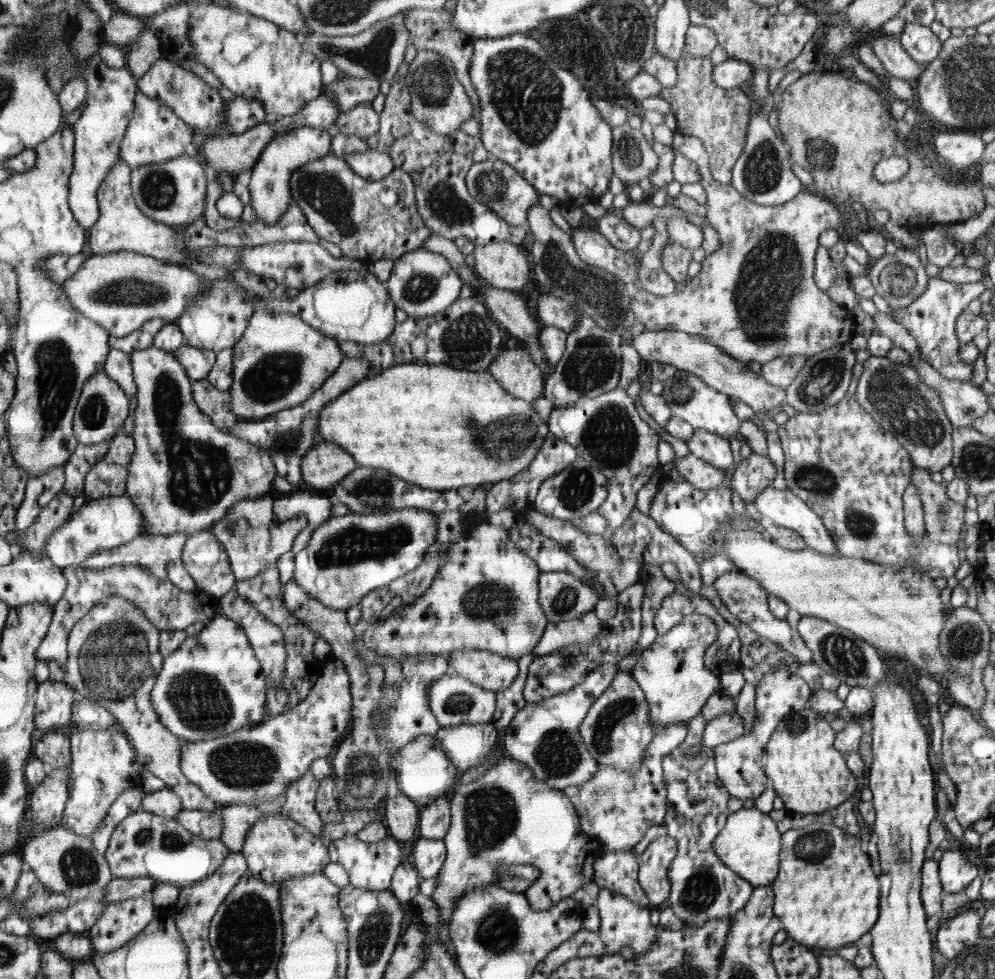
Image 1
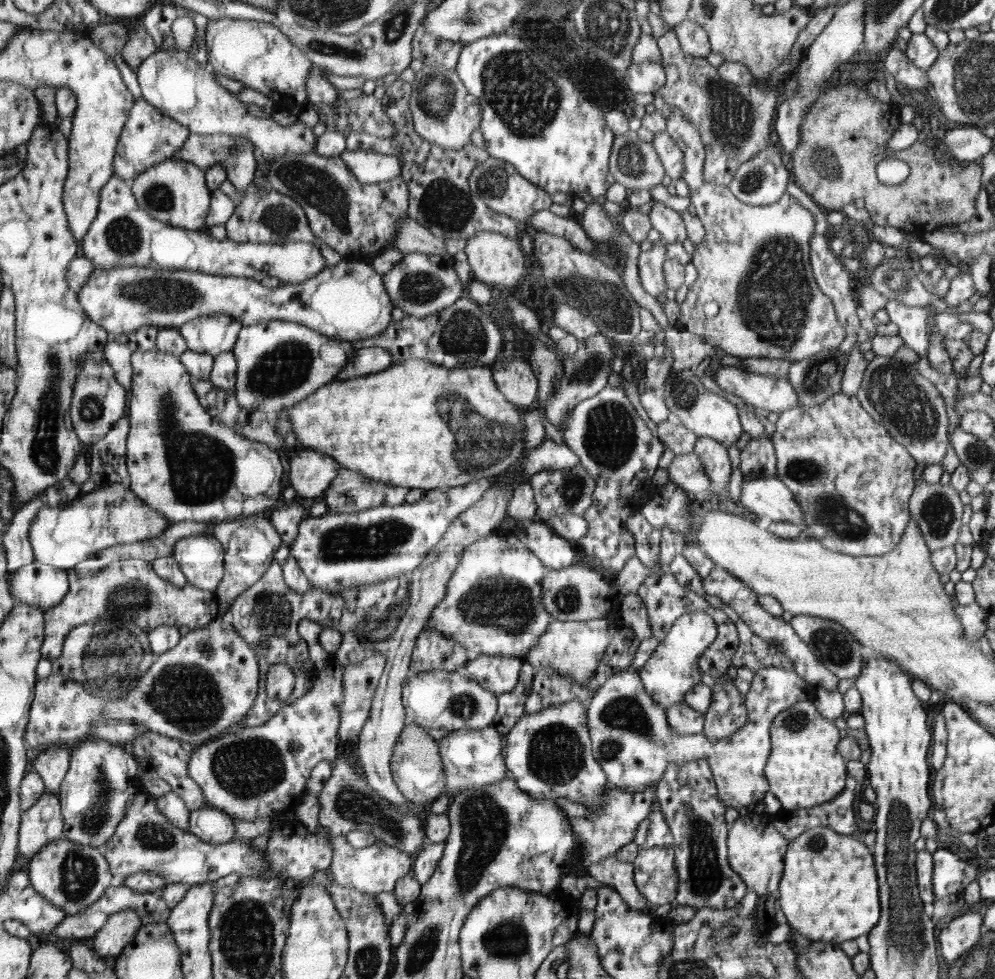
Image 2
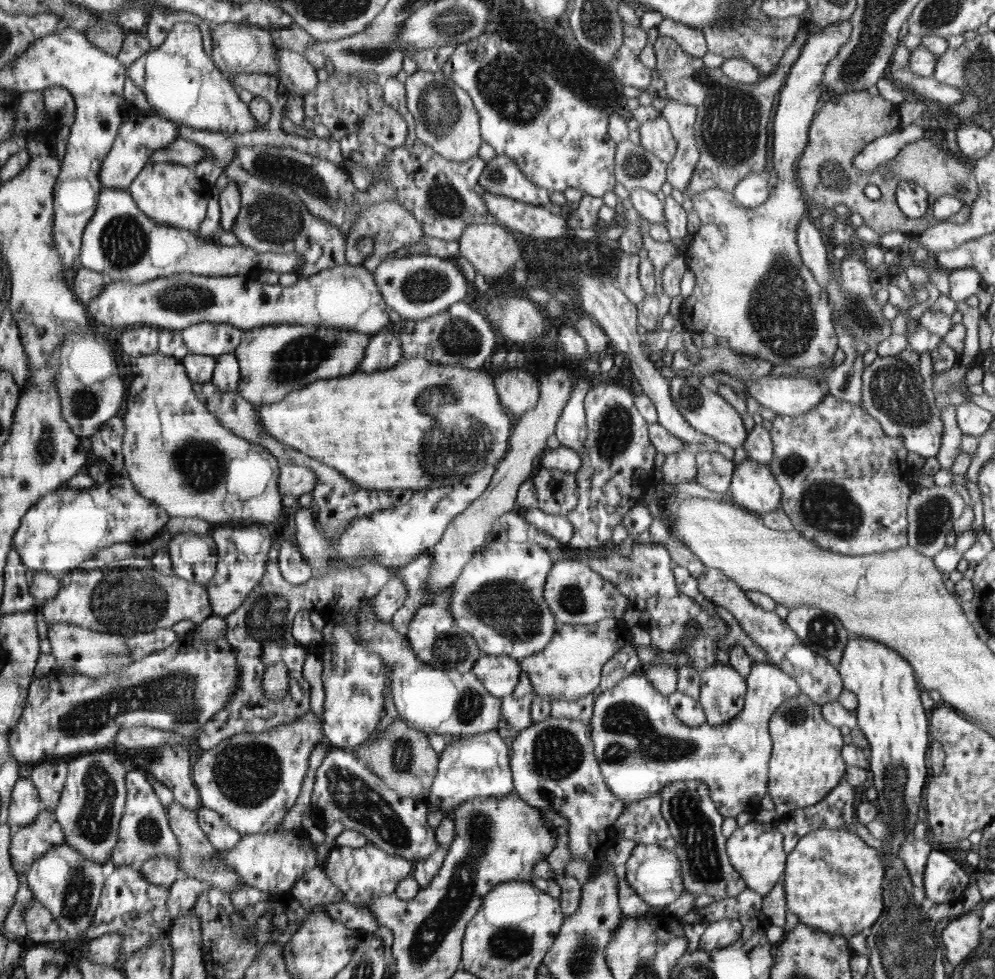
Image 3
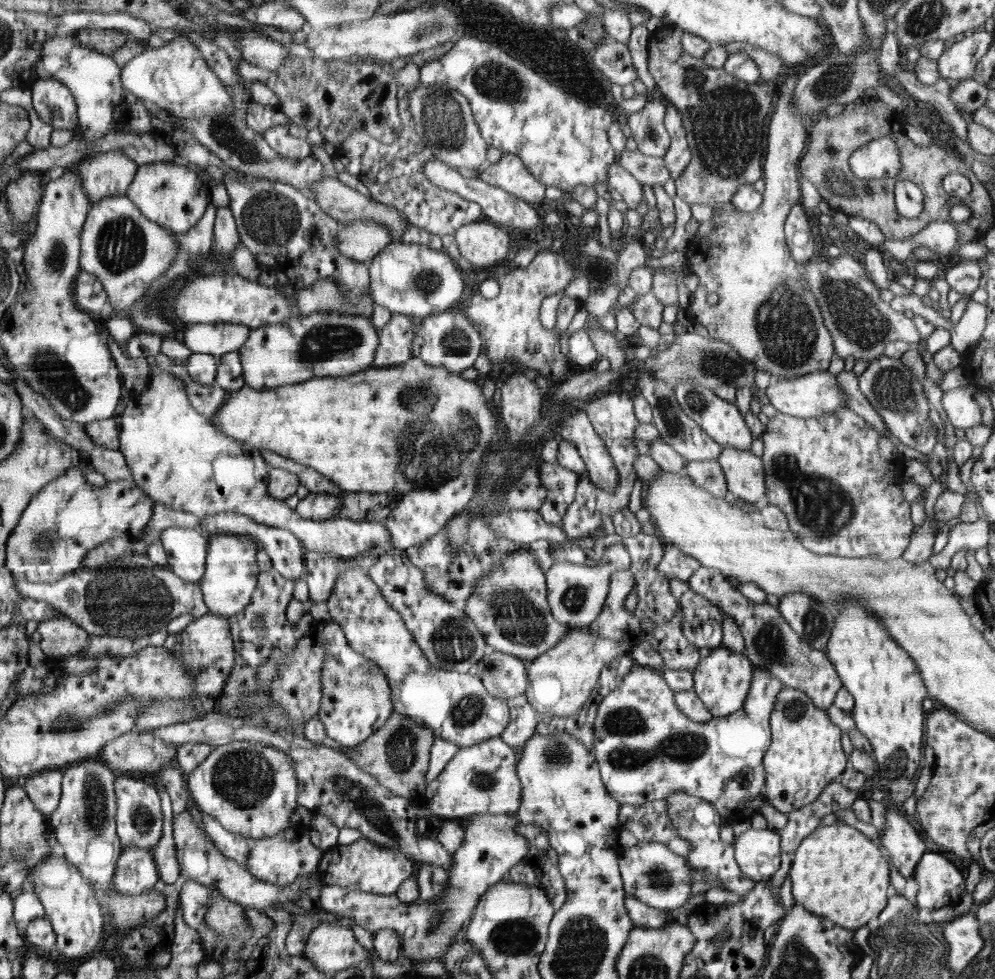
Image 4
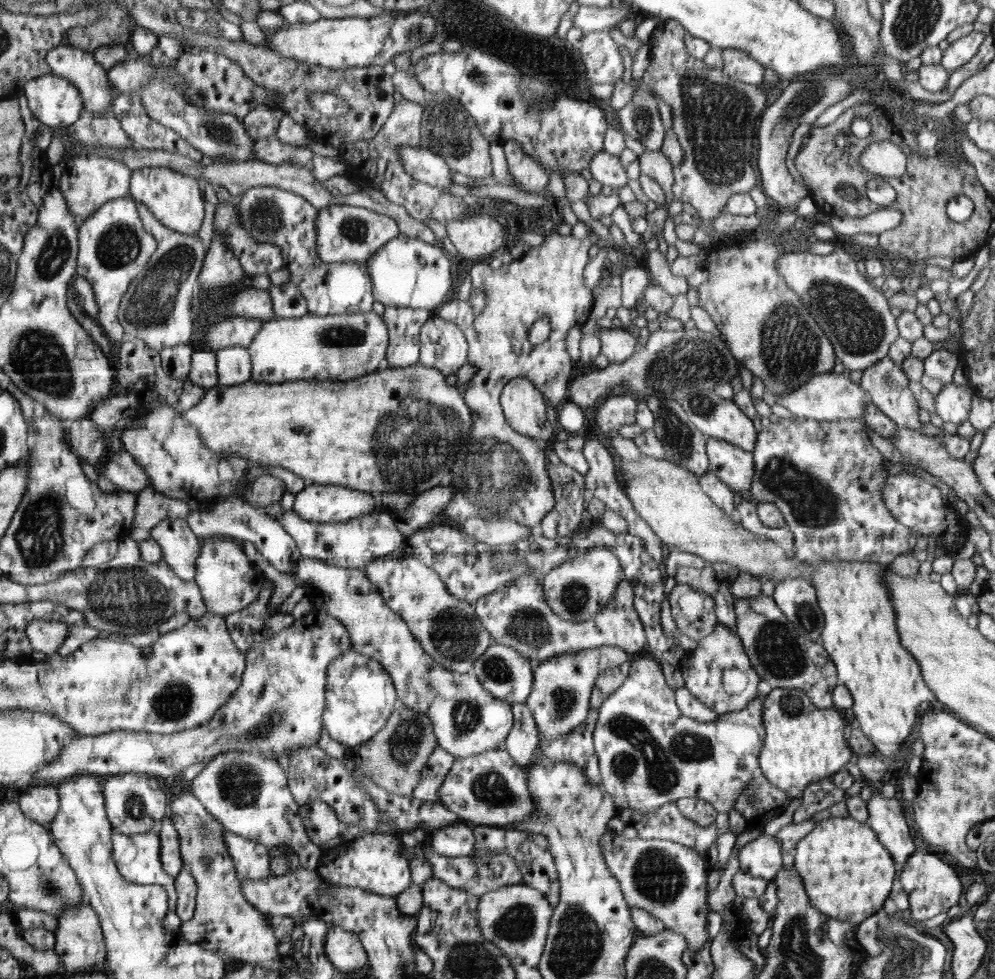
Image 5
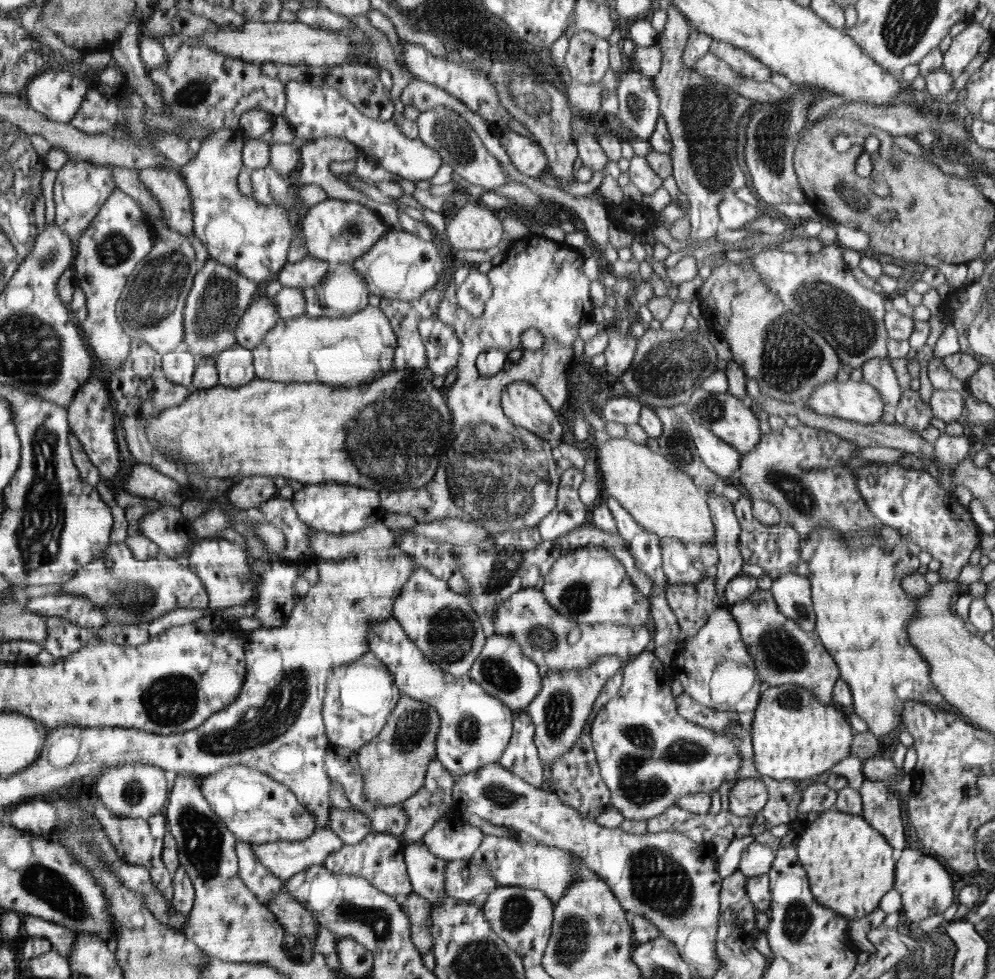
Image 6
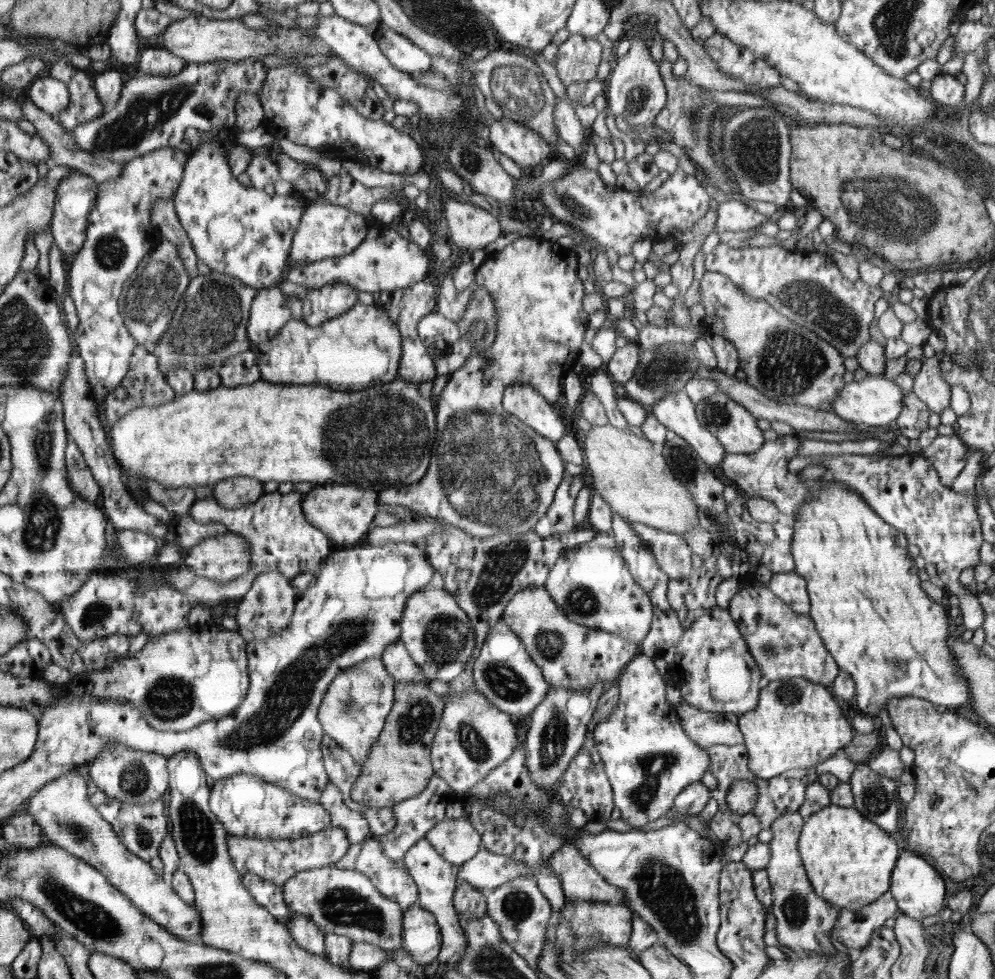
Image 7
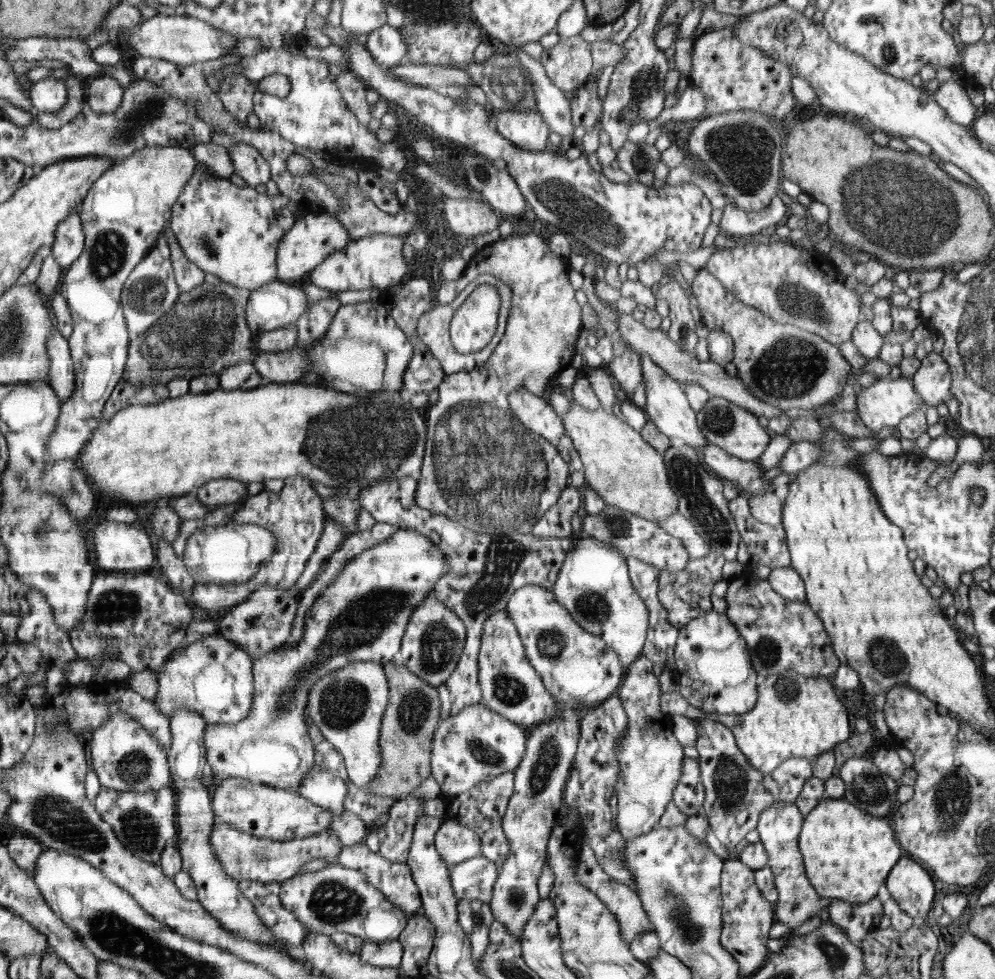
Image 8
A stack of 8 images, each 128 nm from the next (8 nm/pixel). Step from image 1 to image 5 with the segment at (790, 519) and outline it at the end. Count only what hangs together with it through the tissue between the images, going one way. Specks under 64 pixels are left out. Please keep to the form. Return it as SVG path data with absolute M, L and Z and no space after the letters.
M706 437L706 455L709 471L731 489L735 494L751 492L754 478L754 454L742 448Z

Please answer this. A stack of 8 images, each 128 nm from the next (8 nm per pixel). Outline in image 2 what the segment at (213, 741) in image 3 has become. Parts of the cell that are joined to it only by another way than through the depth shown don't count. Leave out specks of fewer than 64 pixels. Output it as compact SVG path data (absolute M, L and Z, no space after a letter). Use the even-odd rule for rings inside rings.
M272 564L263 580L253 584L231 604L228 616L229 621L234 625L239 635L248 644L253 644L253 641L257 638L257 642L263 642L267 646L265 655L260 655L260 652L255 651L255 655L259 659L259 673L261 676L259 684L262 686L261 690L256 693L252 710L248 712L248 716L244 716L242 720L239 720L237 727L262 726L286 706L302 698L312 688L317 671L310 660L307 642L298 632L297 628L300 620L307 618L323 626L324 631L327 629L338 630L342 636L355 630L358 638L363 642L363 652L366 653L369 651L368 643L371 643L368 635L389 617L388 608L394 602L407 598L409 580L410 575L404 575L380 581L376 584L358 584L355 587L342 588L341 591L336 591L335 593L331 593L328 589L311 586L302 593L292 590L285 583L280 564ZM273 664L287 664L294 671L295 687L286 700L272 700L265 693L264 677L267 677L266 670Z

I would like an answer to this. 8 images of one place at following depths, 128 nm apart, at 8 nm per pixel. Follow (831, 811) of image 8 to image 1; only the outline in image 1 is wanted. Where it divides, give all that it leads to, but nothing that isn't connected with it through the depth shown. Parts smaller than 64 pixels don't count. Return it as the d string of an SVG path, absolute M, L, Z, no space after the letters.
M813 823L806 826L803 830L787 831L783 834L783 848L782 854L780 855L780 871L779 876L772 884L772 888L775 891L775 905L774 912L775 916L779 918L784 924L784 930L796 942L800 942L802 946L813 950L817 953L820 950L836 950L850 944L850 942L857 942L860 936L869 934L874 922L878 920L878 882L877 875L872 871L870 865L870 859L868 853L864 853L864 850L860 847L859 835L848 834L845 830L834 826L833 824L826 823Z

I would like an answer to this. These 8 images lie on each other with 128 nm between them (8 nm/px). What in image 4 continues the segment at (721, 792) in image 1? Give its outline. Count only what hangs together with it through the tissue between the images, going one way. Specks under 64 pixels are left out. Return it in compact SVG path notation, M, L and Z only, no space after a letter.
M681 790L671 794L668 798L664 798L664 800L667 804L669 817L677 828L679 835L691 842L690 854L684 857L687 858L691 866L692 874L701 876L701 873L698 873L698 871L706 868L706 872L710 875L709 880L718 876L722 888L727 891L738 894L738 896L744 896L752 891L757 882L748 878L739 869L739 864L735 859L734 846L723 843L720 840L719 826L724 820L719 815L716 807L706 804L698 796L690 796Z

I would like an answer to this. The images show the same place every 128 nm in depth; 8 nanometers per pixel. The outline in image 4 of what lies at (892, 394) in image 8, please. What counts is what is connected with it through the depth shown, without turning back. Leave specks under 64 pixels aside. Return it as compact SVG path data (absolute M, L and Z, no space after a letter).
M814 371L798 378L773 378L766 388L766 394L777 412L796 416L796 418L812 418L823 414L832 414L845 406L845 392L837 382L837 376L826 371Z

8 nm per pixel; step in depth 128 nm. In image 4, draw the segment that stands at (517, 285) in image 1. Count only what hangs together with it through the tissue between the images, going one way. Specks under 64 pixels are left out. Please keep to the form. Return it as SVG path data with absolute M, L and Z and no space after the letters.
M471 222L456 230L454 238L461 256L474 266L500 266L500 260L506 260L506 254L510 254L510 238L506 230L502 230L502 226L496 226L496 223Z

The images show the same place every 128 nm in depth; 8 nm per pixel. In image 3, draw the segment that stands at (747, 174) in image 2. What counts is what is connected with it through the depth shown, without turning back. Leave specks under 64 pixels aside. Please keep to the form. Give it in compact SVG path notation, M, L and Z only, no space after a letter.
M767 170L751 172L739 182L732 194L736 196L738 203L746 208L760 206L770 196L772 187L768 185L768 178L770 173Z

